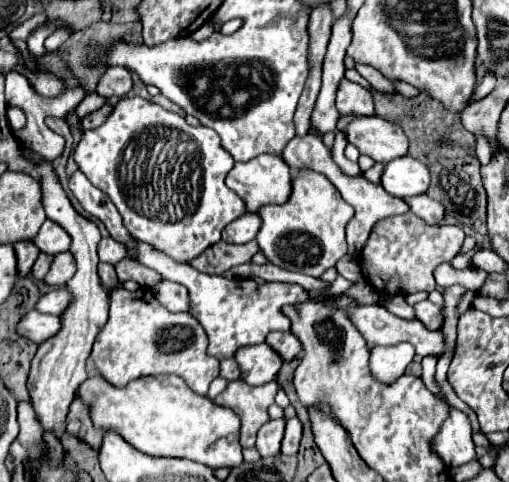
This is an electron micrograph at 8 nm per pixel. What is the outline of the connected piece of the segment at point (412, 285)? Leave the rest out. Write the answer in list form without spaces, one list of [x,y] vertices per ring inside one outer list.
[[[406,213],[378,221],[356,261],[360,263],[362,275],[380,295],[410,295],[436,289],[436,265],[450,261],[458,251],[459,254],[470,251],[475,245],[473,237],[464,240],[464,231],[458,225],[428,225],[414,213]]]

